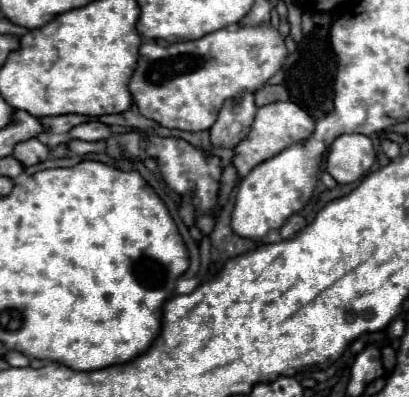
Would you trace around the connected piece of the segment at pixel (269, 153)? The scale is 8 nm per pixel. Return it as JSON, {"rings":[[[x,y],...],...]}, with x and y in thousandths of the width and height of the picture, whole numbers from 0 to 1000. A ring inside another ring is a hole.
{"rings":[[[665,257],[631,272],[606,343],[572,378],[572,413],[582,428],[582,448],[597,448],[621,418],[685,388],[704,368],[743,358],[743,348],[763,343],[763,327],[768,327],[768,297],[719,257]]]}

